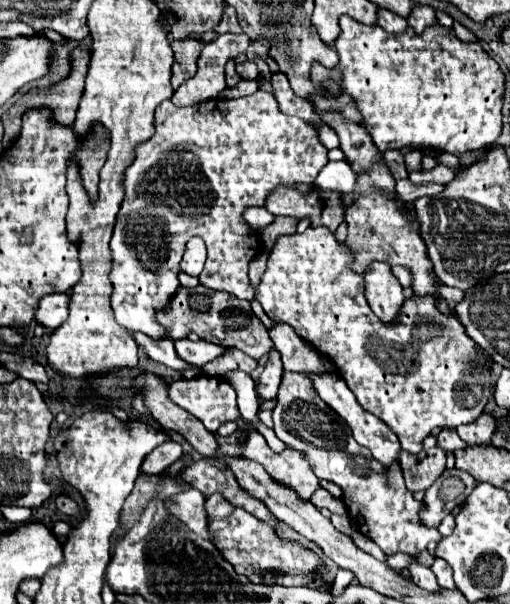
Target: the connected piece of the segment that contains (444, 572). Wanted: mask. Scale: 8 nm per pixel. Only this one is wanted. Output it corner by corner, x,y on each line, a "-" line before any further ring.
436,558
436,560
434,560
434,564
432,564
430,568
432,568
432,572
436,574
438,584
440,584
442,588
454,588
454,580
452,580
452,568
448,568
448,564
444,564
444,560

